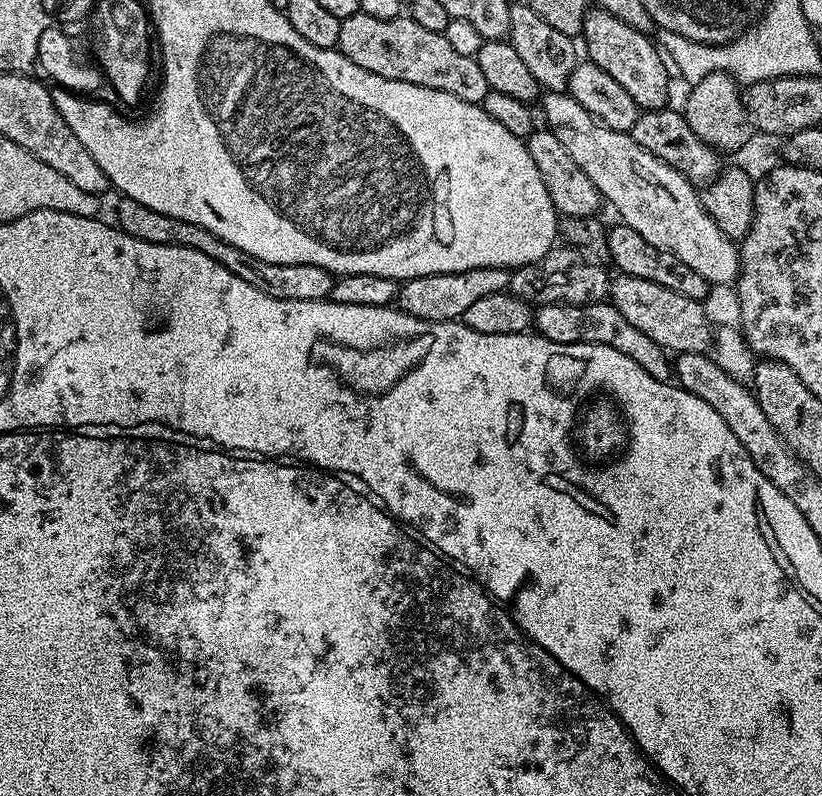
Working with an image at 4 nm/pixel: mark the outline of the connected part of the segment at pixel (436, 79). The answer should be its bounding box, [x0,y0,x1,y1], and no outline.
[336,11,448,92]

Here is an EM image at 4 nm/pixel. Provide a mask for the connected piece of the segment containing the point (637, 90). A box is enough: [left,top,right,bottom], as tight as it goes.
[582,10,670,110]

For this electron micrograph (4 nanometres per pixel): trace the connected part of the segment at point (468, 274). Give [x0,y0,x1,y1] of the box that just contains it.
[398,268,512,320]

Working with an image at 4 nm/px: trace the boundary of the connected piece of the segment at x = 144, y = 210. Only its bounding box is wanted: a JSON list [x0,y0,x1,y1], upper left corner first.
[115,196,334,302]

